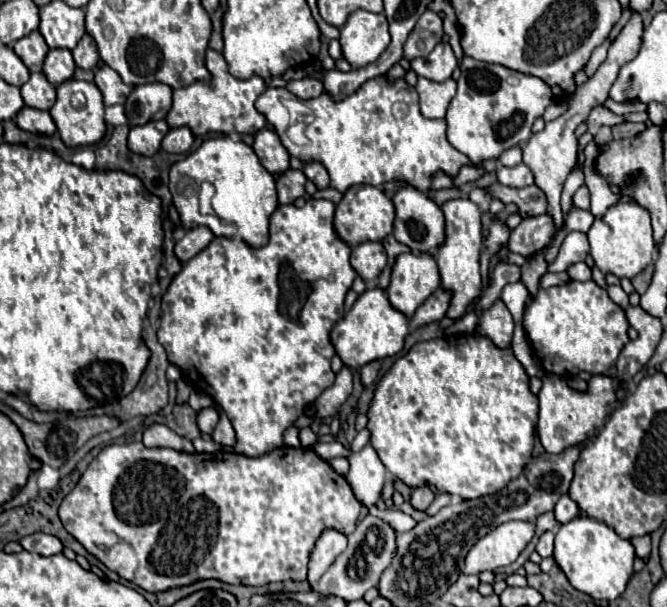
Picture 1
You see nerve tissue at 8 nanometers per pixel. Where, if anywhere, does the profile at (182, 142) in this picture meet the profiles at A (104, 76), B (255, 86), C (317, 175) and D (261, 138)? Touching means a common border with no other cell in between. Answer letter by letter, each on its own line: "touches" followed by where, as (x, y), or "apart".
A: apart
B: touches (184, 126)
C: apart
D: apart

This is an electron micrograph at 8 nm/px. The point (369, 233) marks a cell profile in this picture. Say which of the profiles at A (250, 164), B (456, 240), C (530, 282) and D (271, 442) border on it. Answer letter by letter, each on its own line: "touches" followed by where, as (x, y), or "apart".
A: apart
B: apart
C: apart
D: touches (336, 231)

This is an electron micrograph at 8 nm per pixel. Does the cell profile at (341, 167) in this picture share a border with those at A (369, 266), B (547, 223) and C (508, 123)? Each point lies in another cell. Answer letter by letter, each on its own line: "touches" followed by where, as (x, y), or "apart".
A: apart
B: apart
C: touches (452, 144)

